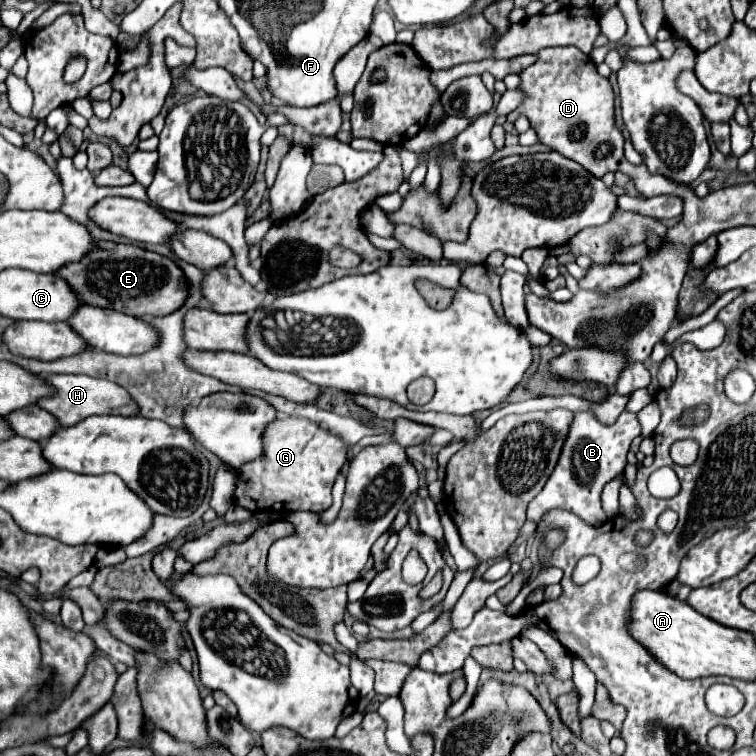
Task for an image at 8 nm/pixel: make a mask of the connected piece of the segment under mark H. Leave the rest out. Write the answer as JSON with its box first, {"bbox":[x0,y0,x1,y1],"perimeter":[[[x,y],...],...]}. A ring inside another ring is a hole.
{"bbox":[37,375,139,427],"perimeter":[[[51,375],[47,381],[57,389],[57,393],[49,399],[41,399],[37,405],[55,415],[61,427],[73,427],[91,415],[139,415],[139,405],[133,401],[133,397],[121,385],[109,383],[109,379],[89,375]]]}

